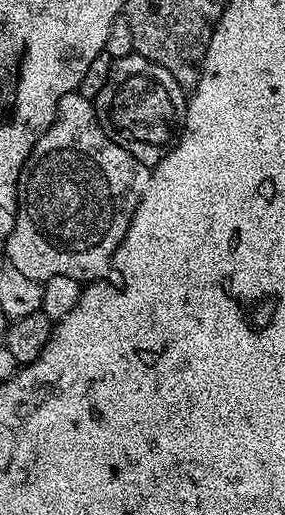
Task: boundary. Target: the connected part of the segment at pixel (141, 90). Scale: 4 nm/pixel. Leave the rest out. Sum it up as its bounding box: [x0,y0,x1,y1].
[94,51,188,167]

